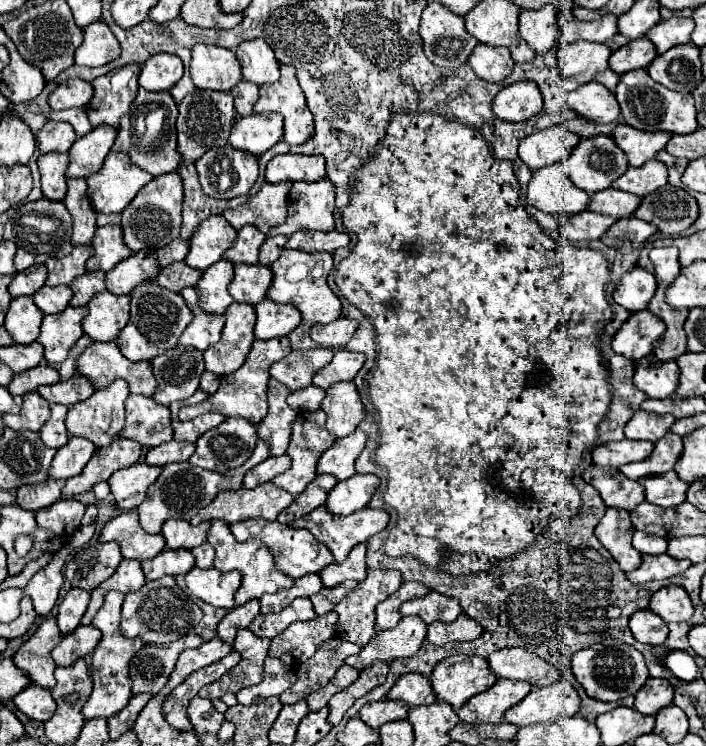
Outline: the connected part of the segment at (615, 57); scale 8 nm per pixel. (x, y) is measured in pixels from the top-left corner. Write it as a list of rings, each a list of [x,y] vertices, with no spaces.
[[[640,37],[620,47],[610,57],[610,69],[618,75],[624,75],[634,69],[646,69],[656,59],[656,49],[650,39]]]

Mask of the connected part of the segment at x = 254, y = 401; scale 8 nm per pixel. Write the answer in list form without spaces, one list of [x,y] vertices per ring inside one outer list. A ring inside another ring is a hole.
[[[288,337],[284,339],[268,339],[268,341],[254,341],[252,343],[252,351],[248,353],[248,359],[244,361],[244,365],[222,377],[220,381],[220,389],[216,393],[210,395],[210,399],[206,399],[204,403],[198,403],[198,405],[192,405],[192,407],[182,407],[180,409],[180,419],[182,421],[188,421],[188,419],[194,419],[202,413],[220,413],[224,417],[244,417],[246,421],[250,421],[252,425],[256,425],[264,415],[266,415],[266,385],[268,385],[268,369],[272,363],[284,359],[288,353],[290,353],[290,343],[288,343]]]

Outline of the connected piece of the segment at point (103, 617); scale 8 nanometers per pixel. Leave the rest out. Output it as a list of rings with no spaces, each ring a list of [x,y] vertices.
[[[110,591],[104,599],[104,605],[100,607],[100,611],[94,615],[92,625],[96,629],[102,631],[102,639],[96,645],[94,653],[92,653],[92,681],[94,681],[94,689],[92,695],[88,697],[88,701],[82,707],[82,715],[86,719],[96,719],[96,717],[112,717],[118,715],[130,701],[132,697],[132,685],[130,685],[130,675],[128,675],[128,661],[136,655],[136,651],[142,649],[142,641],[140,639],[128,639],[120,633],[118,623],[120,623],[120,607],[122,607],[124,595],[118,591]]]

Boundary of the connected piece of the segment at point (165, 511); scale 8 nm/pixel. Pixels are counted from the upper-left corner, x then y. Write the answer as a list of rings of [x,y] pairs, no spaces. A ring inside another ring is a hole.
[[[258,441],[252,457],[248,459],[248,463],[244,463],[242,467],[236,467],[234,471],[228,471],[226,475],[220,473],[212,473],[200,467],[192,467],[188,461],[184,463],[170,463],[164,467],[164,471],[160,473],[160,477],[156,479],[156,483],[152,483],[152,487],[148,487],[146,499],[138,505],[138,519],[140,519],[140,527],[148,533],[160,533],[164,521],[168,519],[186,519],[190,521],[194,517],[194,513],[208,505],[220,491],[238,491],[242,489],[242,477],[246,471],[250,471],[254,465],[258,465],[260,461],[264,461],[268,457],[268,445],[264,441]]]

